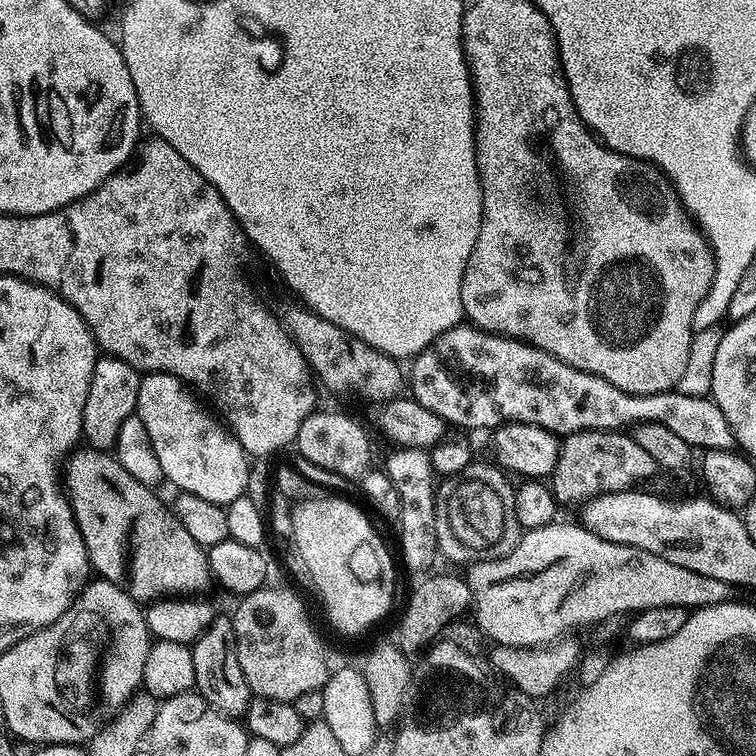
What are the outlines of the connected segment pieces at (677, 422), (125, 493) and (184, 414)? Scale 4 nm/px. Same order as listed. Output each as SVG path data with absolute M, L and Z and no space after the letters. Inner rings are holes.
M461 322L443 332L437 340L430 342L430 346L420 351L411 364L411 399L426 406L426 410L434 410L434 414L441 416L445 425L451 427L453 424L456 428L495 430L505 422L526 422L557 434L567 434L599 428L620 430L640 422L662 422L662 426L669 427L674 434L678 434L678 438L682 438L682 442L696 450L731 449L734 444L726 414L722 414L722 410L708 396L691 397L677 390L631 396L628 392L618 390L618 386L606 382L606 378L578 370L538 346L500 336L496 332L487 332L471 322Z
M81 447L66 460L66 495L72 506L72 517L78 522L82 542L88 551L89 565L97 577L111 584L123 581L128 568L126 591L137 602L155 602L165 598L192 598L204 594L213 583L208 565L208 553L190 538L190 533L178 522L175 511L156 497L157 493L138 482L116 461L111 451Z
M149 372L141 379L134 414L142 418L142 426L146 426L146 434L150 434L154 454L158 454L158 462L164 471L164 480L172 483L173 489L198 494L198 498L206 498L206 502L226 506L234 502L234 498L245 495L250 457L231 431L203 403L200 405L199 402L201 403L197 393L183 380L165 372Z

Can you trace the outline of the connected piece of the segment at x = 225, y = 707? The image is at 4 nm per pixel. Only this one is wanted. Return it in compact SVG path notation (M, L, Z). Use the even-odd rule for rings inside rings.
M228 614L217 615L211 626L191 645L194 658L195 691L211 708L217 708L223 716L240 718L248 711L248 703L254 699L248 689L246 678L242 674L242 666L238 666L236 639L232 617Z

